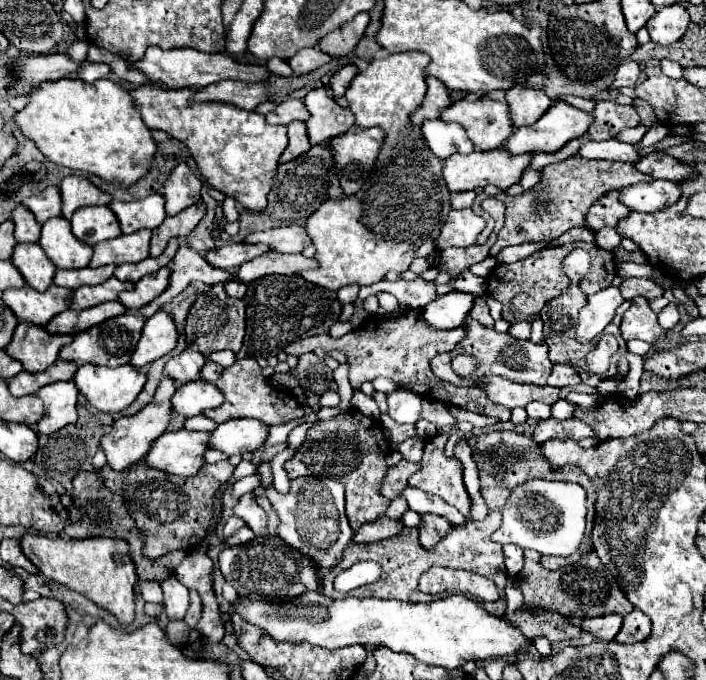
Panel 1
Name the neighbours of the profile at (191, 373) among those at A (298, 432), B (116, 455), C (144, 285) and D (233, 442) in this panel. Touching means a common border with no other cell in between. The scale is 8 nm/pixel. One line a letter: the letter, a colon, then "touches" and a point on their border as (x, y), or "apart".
A: apart
B: touches (170, 376)
C: apart
D: apart

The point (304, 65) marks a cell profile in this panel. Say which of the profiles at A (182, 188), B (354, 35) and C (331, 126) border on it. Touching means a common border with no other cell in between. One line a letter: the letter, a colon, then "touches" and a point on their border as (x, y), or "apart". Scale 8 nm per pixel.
A: apart
B: touches (324, 52)
C: apart

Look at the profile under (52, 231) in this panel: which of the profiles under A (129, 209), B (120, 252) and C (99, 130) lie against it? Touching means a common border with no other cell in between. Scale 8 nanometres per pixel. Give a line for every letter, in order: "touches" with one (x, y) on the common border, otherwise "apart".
A: apart
B: touches (91, 256)
C: apart

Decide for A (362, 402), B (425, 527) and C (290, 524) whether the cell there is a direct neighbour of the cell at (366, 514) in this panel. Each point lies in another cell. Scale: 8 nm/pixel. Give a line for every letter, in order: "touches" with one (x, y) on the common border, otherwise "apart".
A: touches (365, 414)
B: apart
C: touches (344, 493)

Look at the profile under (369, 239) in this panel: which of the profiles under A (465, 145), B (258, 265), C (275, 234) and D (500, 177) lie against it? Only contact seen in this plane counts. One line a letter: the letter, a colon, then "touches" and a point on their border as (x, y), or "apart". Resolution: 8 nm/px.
A: touches (428, 145)
B: touches (313, 268)
C: touches (308, 235)
D: touches (444, 179)

